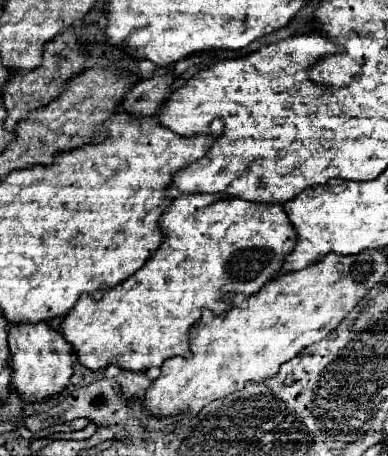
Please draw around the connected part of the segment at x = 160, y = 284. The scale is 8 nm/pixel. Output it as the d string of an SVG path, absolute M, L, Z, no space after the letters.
M192 194L172 200L160 218L162 220L158 220L158 226L164 234L164 242L146 260L146 264L122 284L106 288L102 300L80 298L62 320L60 334L72 346L78 362L90 370L104 370L108 364L116 364L122 370L146 372L152 366L160 368L162 362L172 356L190 356L188 334L194 322L198 322L200 310L208 308L216 316L224 314L228 308L232 308L222 300L224 294L234 294L234 306L242 304L280 270L284 256L294 248L296 242L294 228L290 226L282 204L264 206L240 198Z

